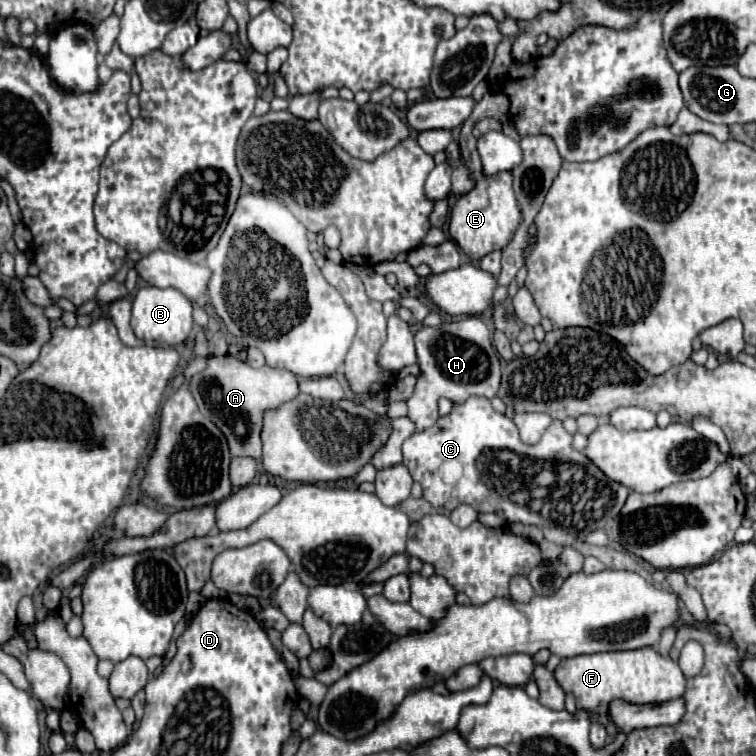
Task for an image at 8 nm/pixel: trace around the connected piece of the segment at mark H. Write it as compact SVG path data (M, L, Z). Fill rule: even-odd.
M470 316L458 322L444 322L436 328L422 326L416 334L416 354L420 374L416 390L408 400L408 418L416 424L416 430L426 430L438 420L438 398L450 398L452 402L466 400L468 396L494 398L500 388L500 358L492 346L490 332L478 316Z

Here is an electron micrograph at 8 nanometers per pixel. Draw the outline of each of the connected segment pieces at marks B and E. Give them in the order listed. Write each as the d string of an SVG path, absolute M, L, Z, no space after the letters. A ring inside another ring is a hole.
M146 286L140 288L138 294L134 296L132 302L132 330L136 338L140 340L156 340L164 342L168 346L182 344L188 334L192 332L192 304L188 304L188 298L176 290L176 288L156 288L156 286Z
M500 90L486 92L484 98L472 110L470 118L462 124L462 132L460 132L460 140L458 140L460 154L464 158L465 165L472 171L475 186L474 190L470 190L468 194L464 194L456 200L456 204L452 208L452 214L450 214L448 232L456 240L456 244L472 260L480 260L482 256L486 256L494 250L502 250L510 242L512 234L518 230L518 226L522 222L522 210L518 206L518 200L516 200L514 188L512 188L512 174L510 172L500 172L500 174L494 174L494 176L484 176L477 151L477 139L472 136L472 128L478 120L482 120L484 116L496 116L496 112L498 112L500 118L506 118L508 108L510 108L510 100L504 92L500 92Z

